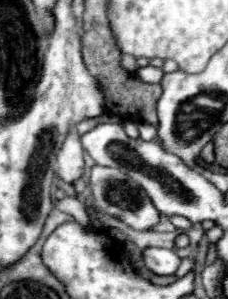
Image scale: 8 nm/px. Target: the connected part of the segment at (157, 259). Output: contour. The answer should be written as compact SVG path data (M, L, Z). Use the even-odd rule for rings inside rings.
M146 247L142 253L142 261L154 275L174 275L180 265L180 257L176 255L176 251L162 247Z

